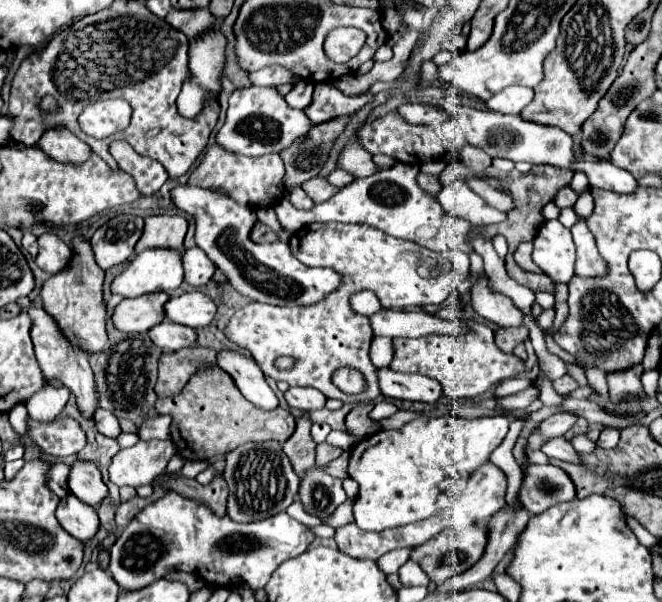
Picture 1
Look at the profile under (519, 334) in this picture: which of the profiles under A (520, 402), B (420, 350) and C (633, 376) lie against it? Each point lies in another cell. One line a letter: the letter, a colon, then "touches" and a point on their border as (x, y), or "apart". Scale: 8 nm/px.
A: apart
B: touches (498, 347)
C: apart

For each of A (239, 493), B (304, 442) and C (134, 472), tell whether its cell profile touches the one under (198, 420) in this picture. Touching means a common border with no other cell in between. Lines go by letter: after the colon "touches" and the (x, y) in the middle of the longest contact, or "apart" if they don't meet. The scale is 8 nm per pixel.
A: touches (253, 441)
B: touches (292, 433)
C: touches (175, 445)

